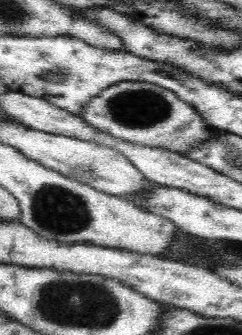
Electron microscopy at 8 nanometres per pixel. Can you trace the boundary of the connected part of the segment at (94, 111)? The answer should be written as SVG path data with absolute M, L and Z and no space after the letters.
M126 81L106 88L91 98L81 117L90 127L107 132L114 138L178 153L186 152L202 140L210 138L209 126L190 104L166 88L138 81Z

